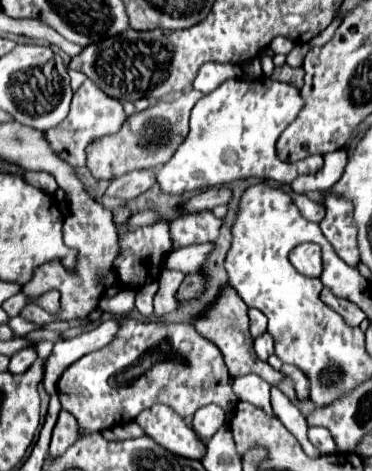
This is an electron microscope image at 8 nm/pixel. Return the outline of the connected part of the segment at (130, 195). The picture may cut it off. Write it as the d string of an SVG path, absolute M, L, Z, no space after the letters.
M140 169L140 171L132 171L126 173L122 177L112 179L110 187L106 189L106 195L114 195L120 199L134 199L140 193L148 191L152 185L156 183L156 169Z

